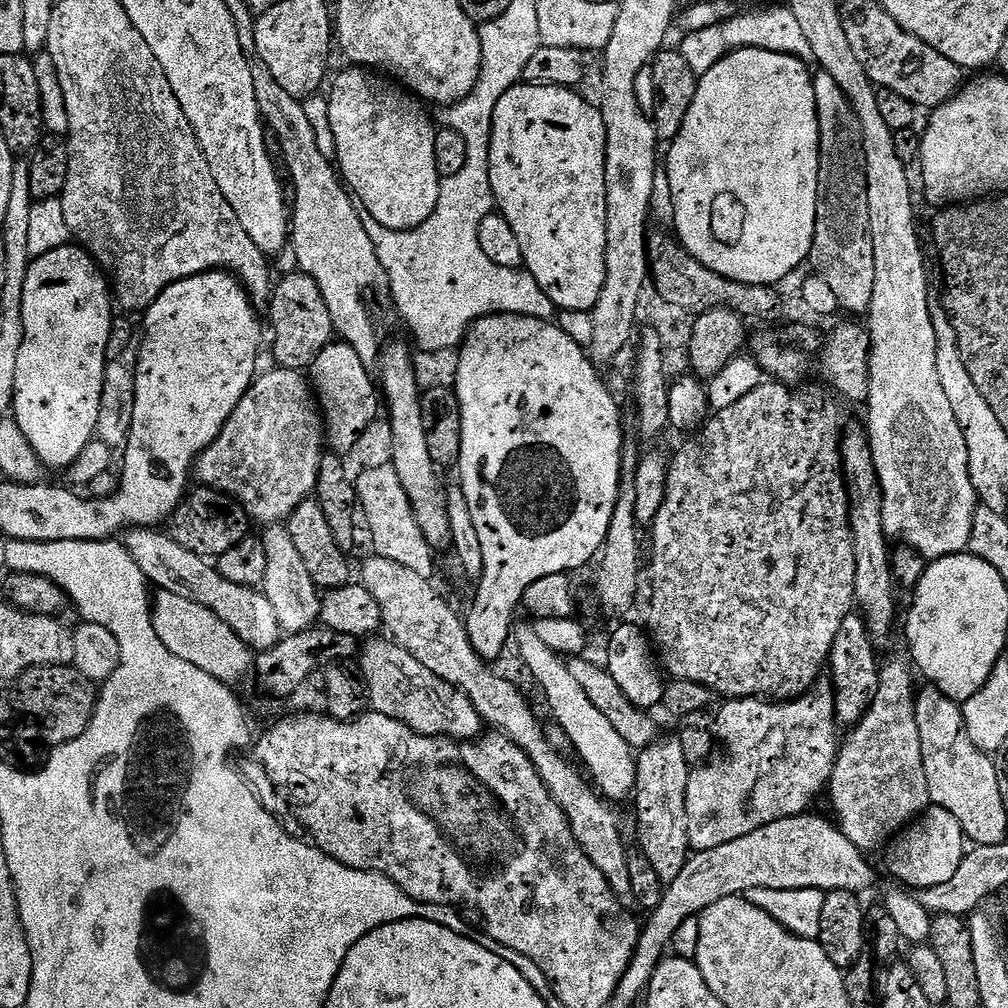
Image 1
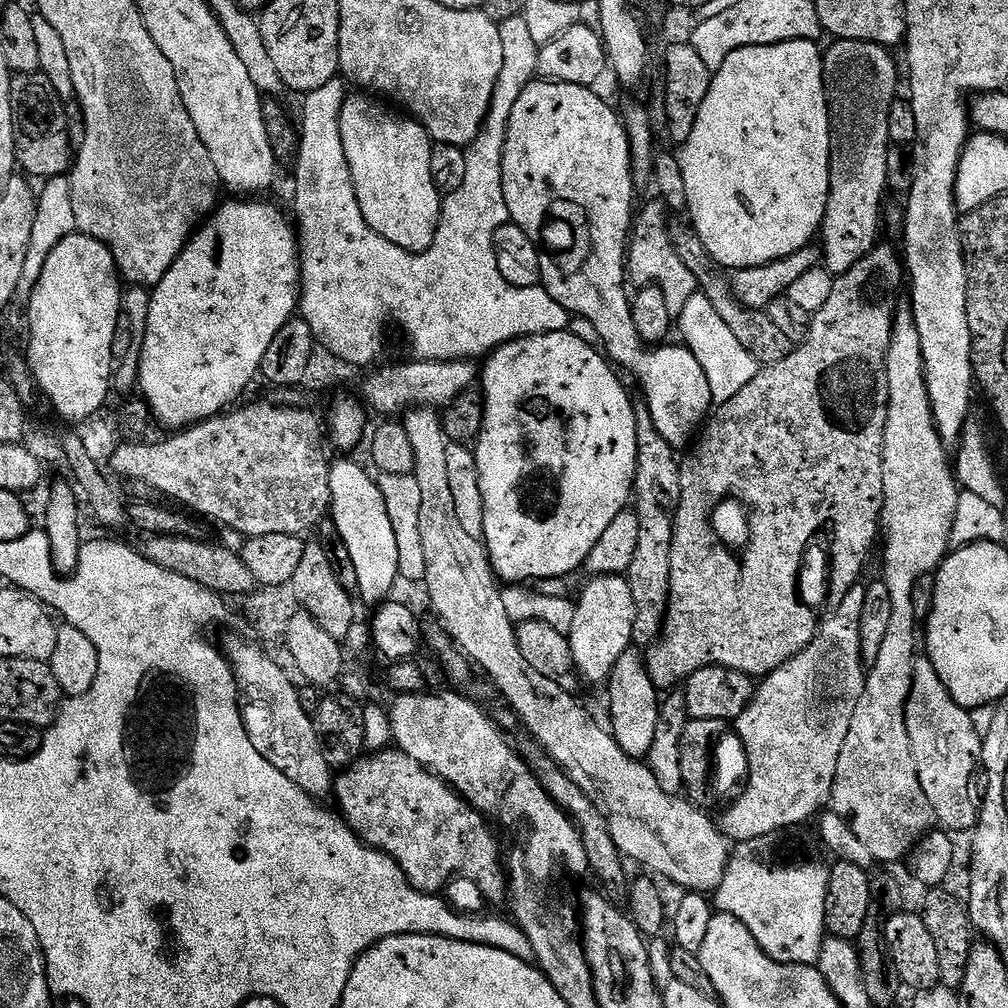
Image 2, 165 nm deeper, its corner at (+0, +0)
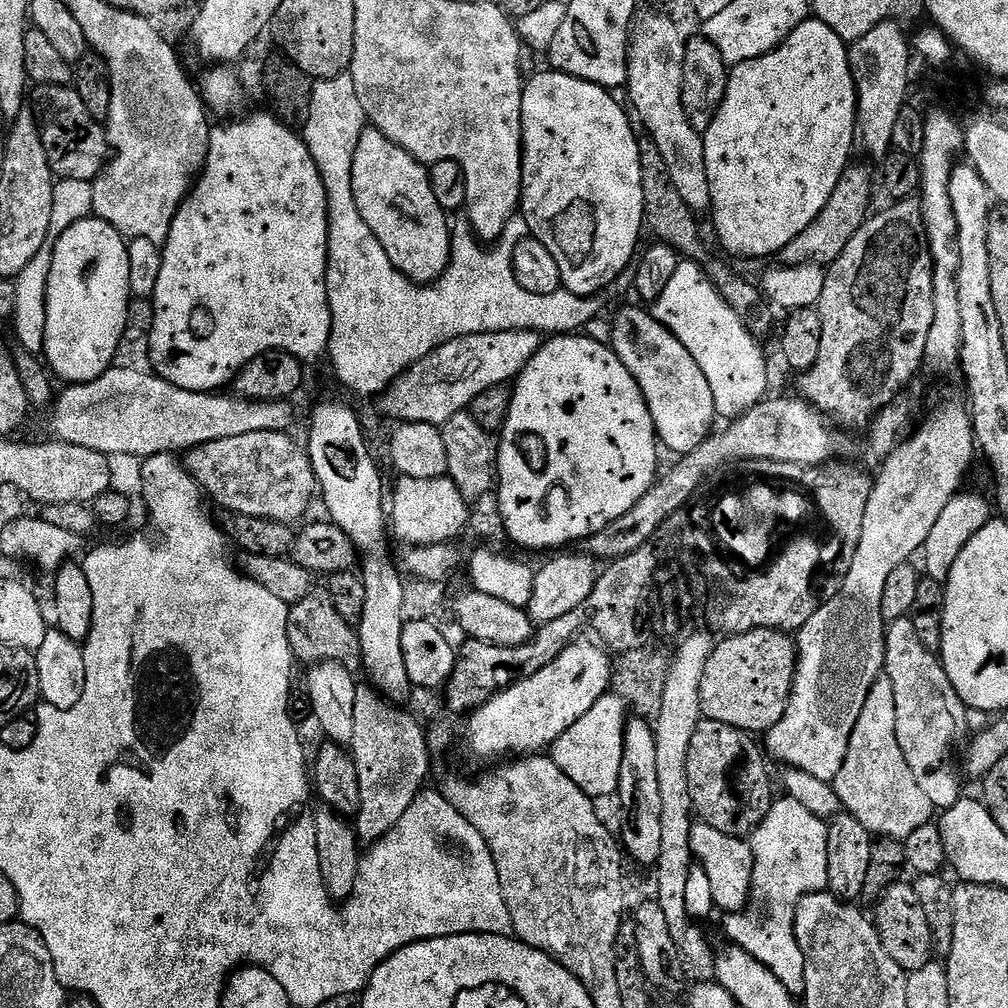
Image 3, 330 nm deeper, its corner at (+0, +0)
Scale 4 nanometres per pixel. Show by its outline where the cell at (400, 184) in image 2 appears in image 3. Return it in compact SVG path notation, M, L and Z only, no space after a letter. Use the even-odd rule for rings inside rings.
M371 126L365 127L364 133L358 138L358 144L354 150L352 158L352 198L356 203L356 210L362 222L371 230L372 237L382 246L382 250L388 261L391 262L392 267L401 272L406 279L411 280L417 286L423 286L431 284L433 280L438 279L448 269L448 257L451 251L450 227L448 228L449 217L442 214L440 207L436 205L436 199L428 182L428 168L423 164L419 164L406 150L402 150L397 144L390 142L379 130Z

